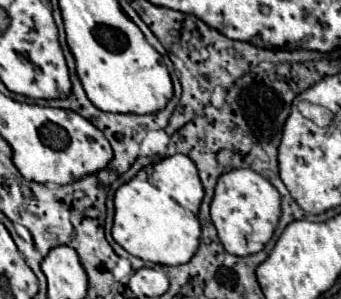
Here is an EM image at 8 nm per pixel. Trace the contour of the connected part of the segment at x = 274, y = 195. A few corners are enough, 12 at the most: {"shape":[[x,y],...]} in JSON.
{"shape":[[252,169],[216,183],[210,215],[246,257],[274,235],[280,193]]}

